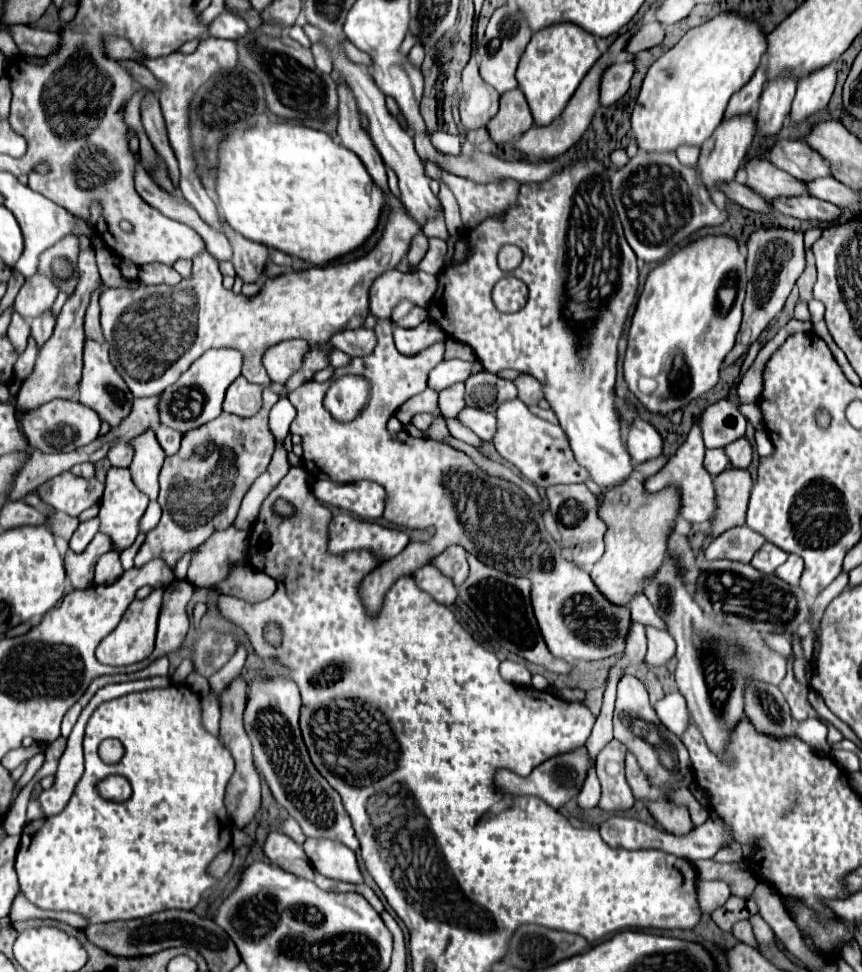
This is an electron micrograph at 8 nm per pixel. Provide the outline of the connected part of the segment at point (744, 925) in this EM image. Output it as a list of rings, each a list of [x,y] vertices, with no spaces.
[[[748,920],[736,922],[736,924],[732,926],[732,934],[734,934],[740,942],[744,942],[744,944],[748,944],[748,946],[752,946],[752,948],[758,948],[758,942],[756,942],[754,932],[752,932],[752,924],[750,924]]]

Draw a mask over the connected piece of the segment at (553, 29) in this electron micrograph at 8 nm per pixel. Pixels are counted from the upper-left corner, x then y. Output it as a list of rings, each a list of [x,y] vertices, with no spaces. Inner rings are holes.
[[[572,22],[552,24],[532,34],[532,40],[528,42],[520,58],[516,80],[528,100],[536,124],[546,126],[556,116],[560,116],[560,110],[564,110],[568,98],[574,94],[580,80],[586,76],[586,72],[594,66],[598,58],[600,58],[600,50],[596,48],[594,36]]]

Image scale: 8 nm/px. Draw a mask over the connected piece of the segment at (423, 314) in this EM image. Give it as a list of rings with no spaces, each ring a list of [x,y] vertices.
[[[412,308],[412,310],[410,310],[402,320],[398,320],[396,324],[402,326],[402,328],[416,328],[416,326],[422,324],[426,318],[428,318],[426,308]]]

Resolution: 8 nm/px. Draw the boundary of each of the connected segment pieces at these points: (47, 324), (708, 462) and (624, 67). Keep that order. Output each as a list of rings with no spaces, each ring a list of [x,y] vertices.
[[[52,312],[42,314],[40,318],[32,320],[32,338],[36,340],[38,348],[42,348],[44,342],[52,336],[52,330],[54,330],[54,316],[52,316]]]
[[[706,450],[704,468],[706,468],[712,476],[718,476],[720,472],[724,472],[726,466],[728,466],[728,458],[726,458],[724,450]]]
[[[624,60],[608,66],[600,78],[600,106],[610,106],[616,100],[620,100],[630,88],[632,74],[634,74],[632,62]]]

